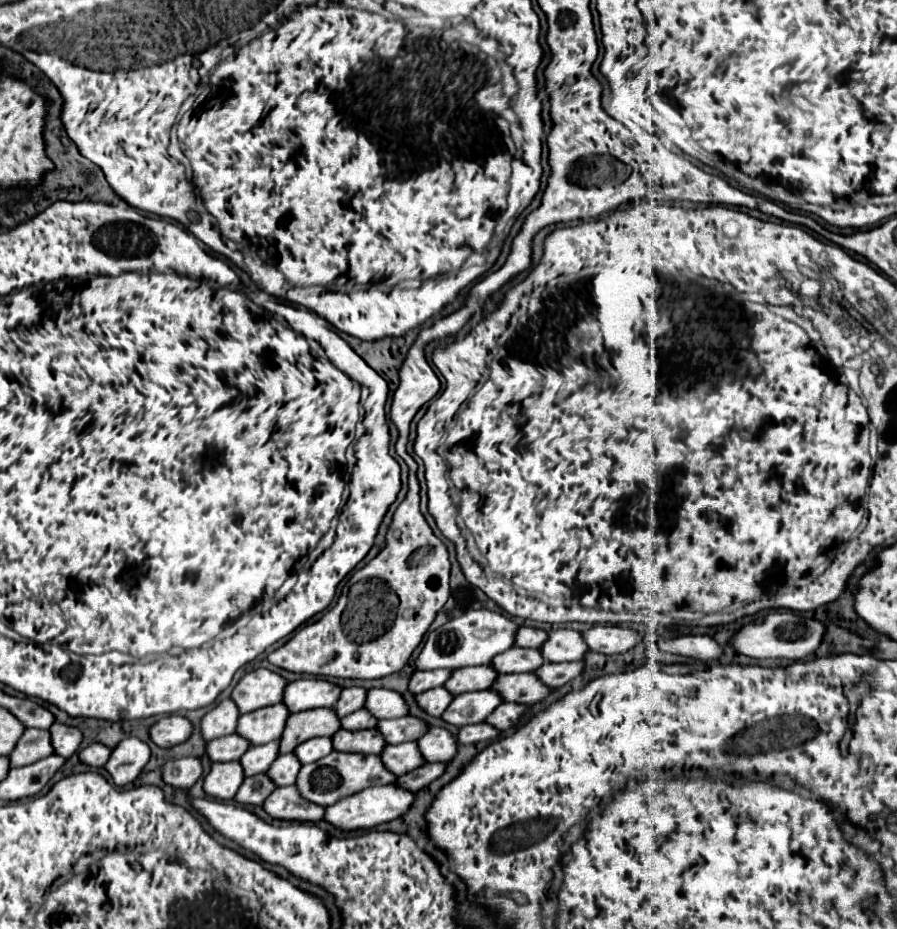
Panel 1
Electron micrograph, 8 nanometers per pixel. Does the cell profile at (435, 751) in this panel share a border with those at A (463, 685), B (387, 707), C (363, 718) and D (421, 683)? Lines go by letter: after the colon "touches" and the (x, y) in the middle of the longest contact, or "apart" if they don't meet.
A: apart
B: apart
C: apart
D: apart

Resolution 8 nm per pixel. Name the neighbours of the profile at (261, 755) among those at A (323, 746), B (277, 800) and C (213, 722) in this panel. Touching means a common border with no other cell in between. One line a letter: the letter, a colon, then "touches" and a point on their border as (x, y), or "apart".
A: apart
B: apart
C: apart

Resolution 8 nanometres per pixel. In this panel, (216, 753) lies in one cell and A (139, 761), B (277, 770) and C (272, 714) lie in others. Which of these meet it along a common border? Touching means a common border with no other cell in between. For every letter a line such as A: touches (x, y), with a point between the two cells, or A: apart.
A: apart
B: apart
C: touches (243, 738)

